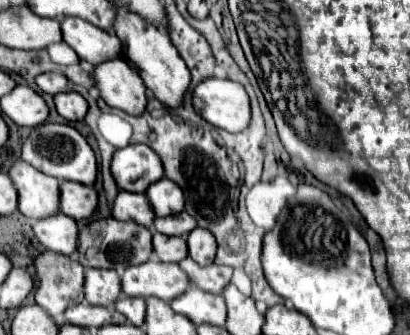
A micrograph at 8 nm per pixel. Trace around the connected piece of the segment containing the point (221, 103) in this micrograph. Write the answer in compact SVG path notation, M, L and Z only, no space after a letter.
M208 78L194 88L194 108L216 128L242 132L248 128L252 112L250 98L242 84L232 80Z

